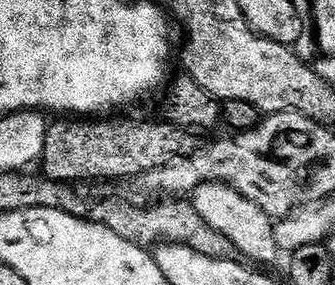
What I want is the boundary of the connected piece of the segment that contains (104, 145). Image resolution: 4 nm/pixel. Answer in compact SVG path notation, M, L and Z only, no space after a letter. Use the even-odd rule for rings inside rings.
M55 119L47 126L45 151L41 162L42 176L51 181L79 183L75 181L123 181L153 171L178 157L193 155L201 147L187 129L166 125L163 121L111 121L115 119Z

